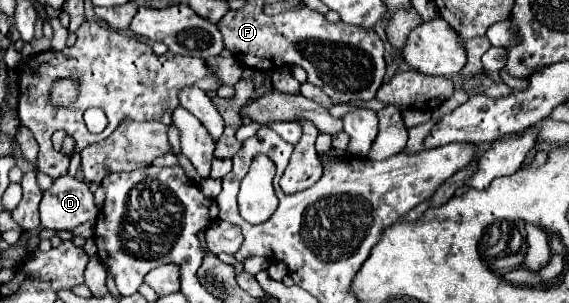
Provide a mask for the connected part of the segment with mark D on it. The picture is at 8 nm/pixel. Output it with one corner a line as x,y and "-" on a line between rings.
69,174
57,178
39,204
41,228
51,230
73,230
79,224
93,222
97,212
89,186

